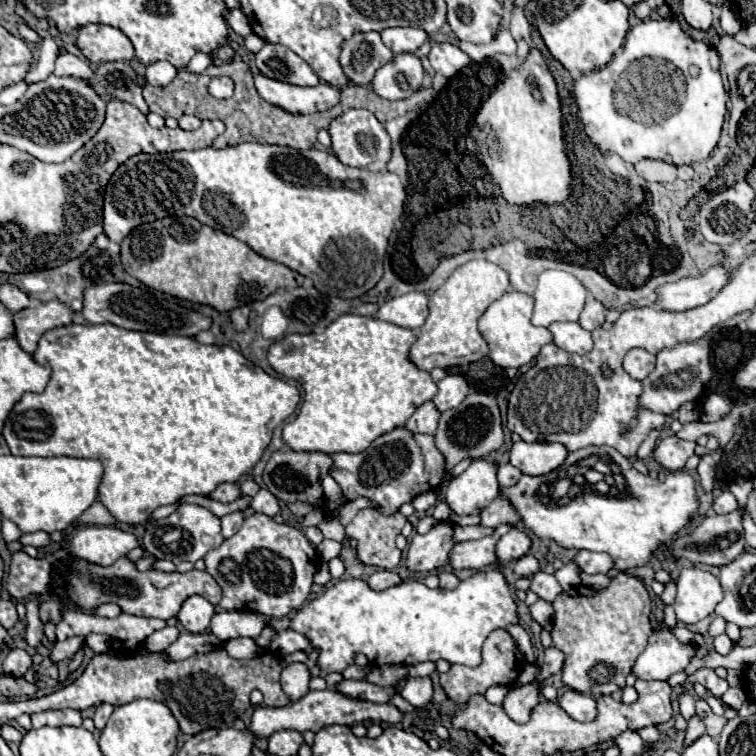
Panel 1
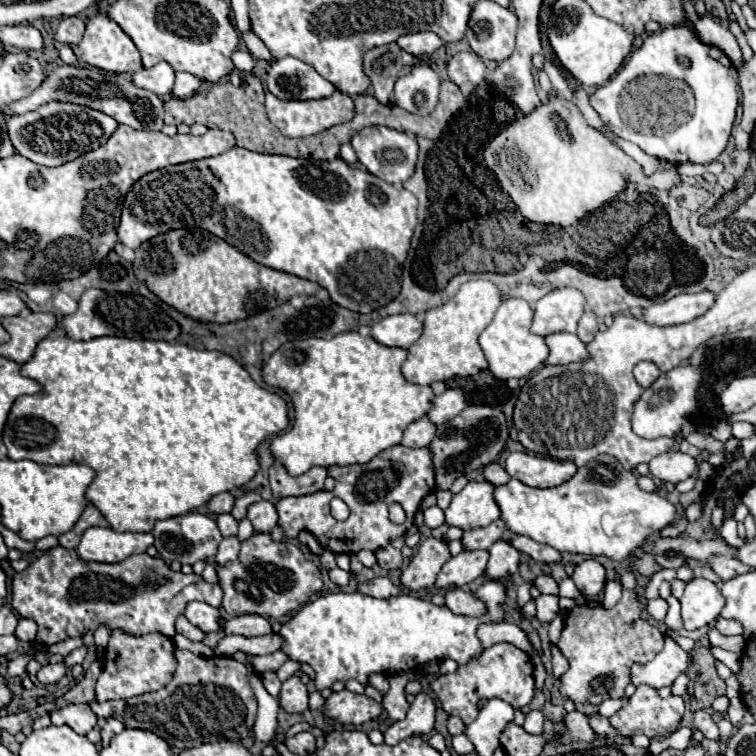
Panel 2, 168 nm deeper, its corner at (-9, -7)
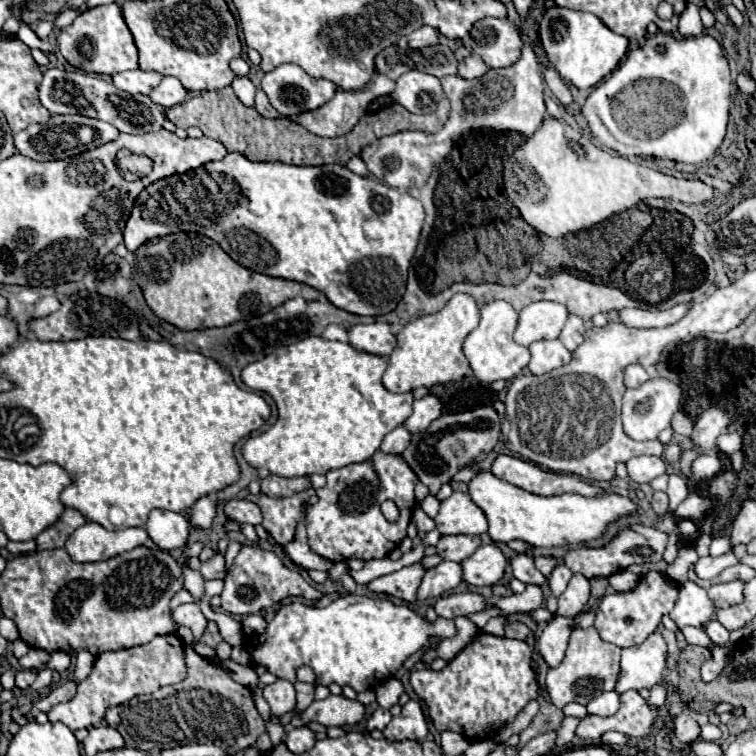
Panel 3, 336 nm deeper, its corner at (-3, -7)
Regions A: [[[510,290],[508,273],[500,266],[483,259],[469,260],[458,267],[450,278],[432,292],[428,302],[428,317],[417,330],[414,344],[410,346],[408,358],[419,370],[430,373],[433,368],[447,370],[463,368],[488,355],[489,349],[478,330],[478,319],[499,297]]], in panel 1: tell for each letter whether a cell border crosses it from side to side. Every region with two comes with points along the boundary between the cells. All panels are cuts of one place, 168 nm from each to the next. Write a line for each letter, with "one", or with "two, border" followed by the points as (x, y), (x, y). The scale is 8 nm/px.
A: one

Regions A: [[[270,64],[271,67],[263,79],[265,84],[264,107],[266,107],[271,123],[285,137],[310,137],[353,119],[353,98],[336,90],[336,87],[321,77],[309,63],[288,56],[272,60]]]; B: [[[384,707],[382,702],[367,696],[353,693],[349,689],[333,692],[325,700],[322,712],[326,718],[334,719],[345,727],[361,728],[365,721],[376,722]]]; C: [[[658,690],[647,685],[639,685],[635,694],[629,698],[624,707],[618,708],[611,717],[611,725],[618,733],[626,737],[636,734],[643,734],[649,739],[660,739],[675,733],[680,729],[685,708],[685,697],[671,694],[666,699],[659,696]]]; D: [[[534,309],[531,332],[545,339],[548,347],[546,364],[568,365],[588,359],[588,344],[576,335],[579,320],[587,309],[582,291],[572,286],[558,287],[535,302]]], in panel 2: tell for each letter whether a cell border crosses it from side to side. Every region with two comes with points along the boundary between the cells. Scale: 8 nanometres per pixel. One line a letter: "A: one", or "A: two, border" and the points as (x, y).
A: two, border (265, 89), (284, 99), (320, 98), (328, 96), (336, 90)
B: one
C: one
D: two, border (575, 333), (559, 331), (547, 334), (544, 337)

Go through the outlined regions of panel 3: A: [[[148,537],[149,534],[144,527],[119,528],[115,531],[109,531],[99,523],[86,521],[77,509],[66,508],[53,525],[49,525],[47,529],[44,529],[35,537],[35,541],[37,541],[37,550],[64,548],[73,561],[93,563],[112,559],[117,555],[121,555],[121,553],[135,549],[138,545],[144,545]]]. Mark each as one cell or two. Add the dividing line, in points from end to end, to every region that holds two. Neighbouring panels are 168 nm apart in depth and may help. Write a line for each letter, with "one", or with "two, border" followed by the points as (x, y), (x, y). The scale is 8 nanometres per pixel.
A: two, border (88, 522), (81, 524), (66, 539), (64, 547)

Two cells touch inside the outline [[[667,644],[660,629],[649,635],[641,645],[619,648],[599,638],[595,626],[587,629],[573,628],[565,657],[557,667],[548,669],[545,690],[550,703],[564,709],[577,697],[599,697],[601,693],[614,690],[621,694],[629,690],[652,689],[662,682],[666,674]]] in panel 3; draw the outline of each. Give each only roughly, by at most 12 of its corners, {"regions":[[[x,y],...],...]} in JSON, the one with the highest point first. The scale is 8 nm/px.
{"regions":[[[595,626],[573,628],[565,657],[548,669],[550,703],[614,690],[622,648]],[[660,629],[622,648],[615,693],[652,689],[666,674]]]}

